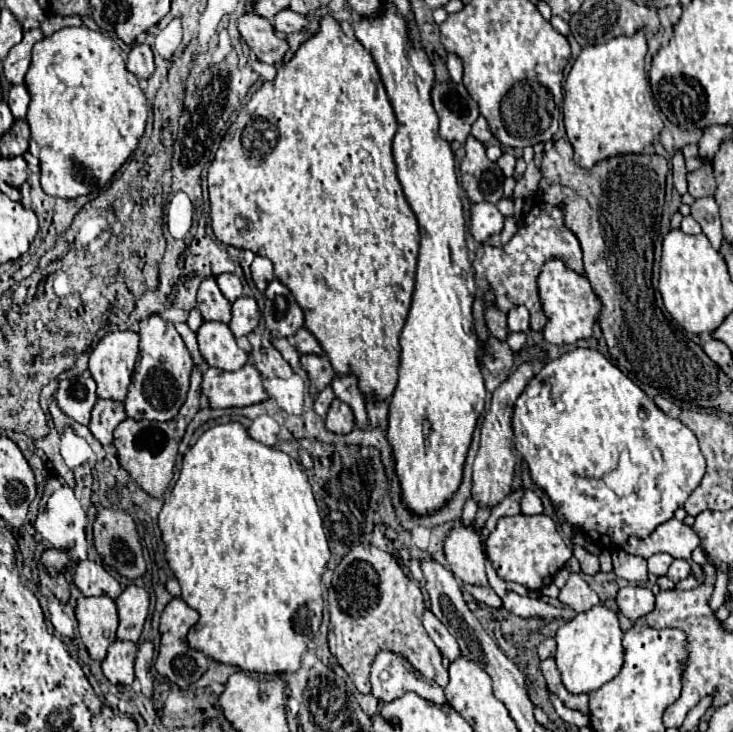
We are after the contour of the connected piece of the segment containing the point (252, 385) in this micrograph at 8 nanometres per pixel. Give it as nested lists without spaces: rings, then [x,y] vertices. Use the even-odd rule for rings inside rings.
[[[245,364],[235,372],[209,368],[203,372],[201,392],[207,396],[211,408],[243,408],[267,398],[261,374],[253,364]]]

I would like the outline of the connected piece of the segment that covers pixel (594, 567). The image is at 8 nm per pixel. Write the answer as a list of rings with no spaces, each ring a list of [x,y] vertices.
[[[573,548],[573,552],[581,564],[583,574],[597,574],[599,572],[599,558],[595,554],[589,554],[587,550],[577,550],[577,548]]]

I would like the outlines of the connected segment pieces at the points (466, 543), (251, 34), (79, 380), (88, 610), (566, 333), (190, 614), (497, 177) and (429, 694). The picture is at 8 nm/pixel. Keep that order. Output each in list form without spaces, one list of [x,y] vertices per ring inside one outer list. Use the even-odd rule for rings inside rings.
[[[455,526],[445,540],[445,556],[451,572],[463,584],[473,586],[489,586],[485,576],[485,556],[481,552],[479,534],[469,526]]]
[[[243,14],[239,18],[239,32],[255,56],[265,64],[279,64],[289,50],[287,40],[275,34],[273,24],[257,14]]]
[[[83,372],[77,378],[63,378],[59,380],[59,388],[55,392],[55,402],[57,406],[75,422],[89,424],[91,420],[91,410],[97,402],[95,394],[95,382],[89,372]]]
[[[79,596],[75,606],[75,618],[79,622],[81,642],[89,656],[97,662],[105,658],[109,642],[115,640],[117,632],[117,606],[115,600],[105,596]]]
[[[551,258],[543,264],[539,276],[537,276],[537,290],[543,306],[543,314],[547,318],[547,324],[543,328],[543,338],[549,344],[555,346],[567,346],[583,338],[591,338],[591,328],[599,318],[601,312],[601,300],[593,292],[591,282],[585,274],[577,274],[571,268],[565,266],[565,260]]]
[[[173,598],[165,606],[165,610],[161,612],[161,618],[159,618],[161,642],[159,642],[159,654],[155,660],[155,670],[159,674],[167,676],[179,688],[187,688],[189,684],[197,682],[203,676],[203,672],[207,670],[207,656],[197,650],[191,650],[187,646],[187,632],[197,620],[199,620],[199,614],[193,608],[189,608],[181,598]]]
[[[469,136],[461,162],[461,188],[471,202],[497,202],[503,196],[503,172],[485,156],[485,146]]]
[[[381,650],[381,654],[377,654],[371,666],[371,686],[371,694],[379,702],[391,702],[413,690],[425,700],[431,700],[439,706],[447,704],[445,692],[437,682],[425,678],[423,674],[417,674],[417,670],[413,670],[413,666],[405,662],[405,658],[389,654],[389,650]]]

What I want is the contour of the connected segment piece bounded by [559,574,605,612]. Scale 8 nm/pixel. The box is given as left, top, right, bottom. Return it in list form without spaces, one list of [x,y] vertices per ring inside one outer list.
[[[571,574],[565,588],[559,592],[559,602],[571,606],[575,612],[587,612],[597,604],[605,604],[599,596],[587,586],[579,574]]]

